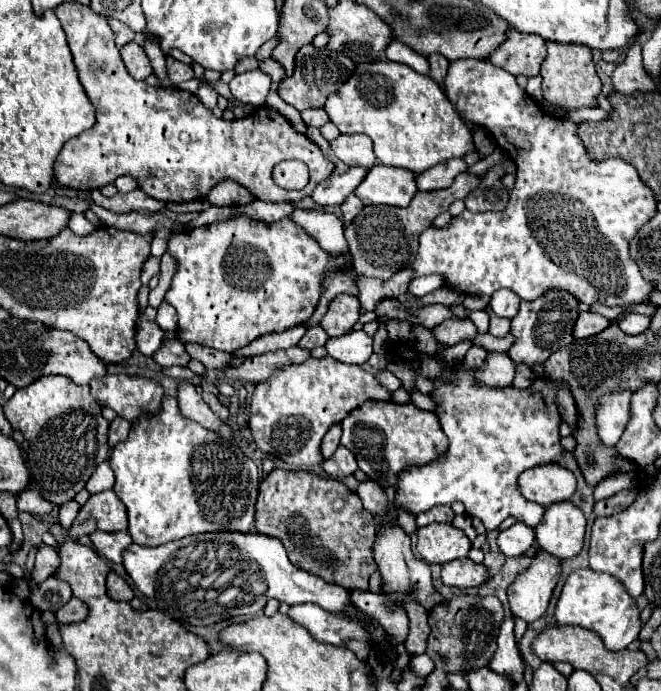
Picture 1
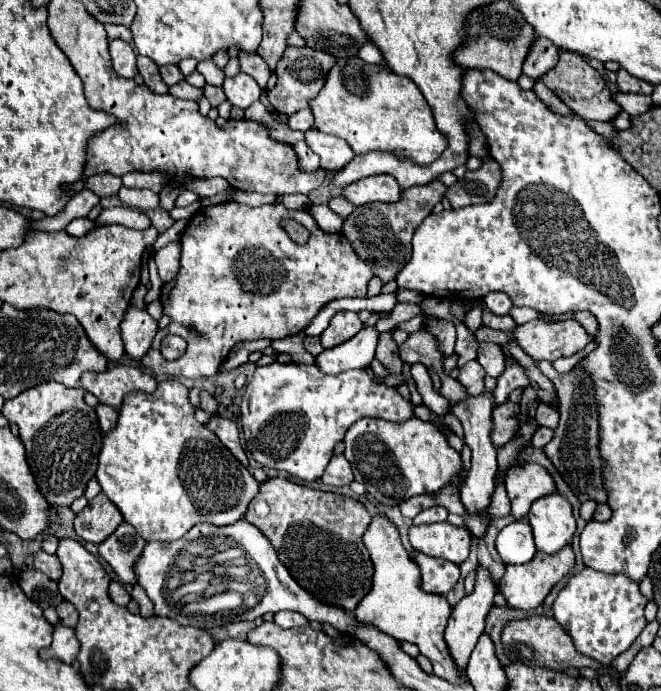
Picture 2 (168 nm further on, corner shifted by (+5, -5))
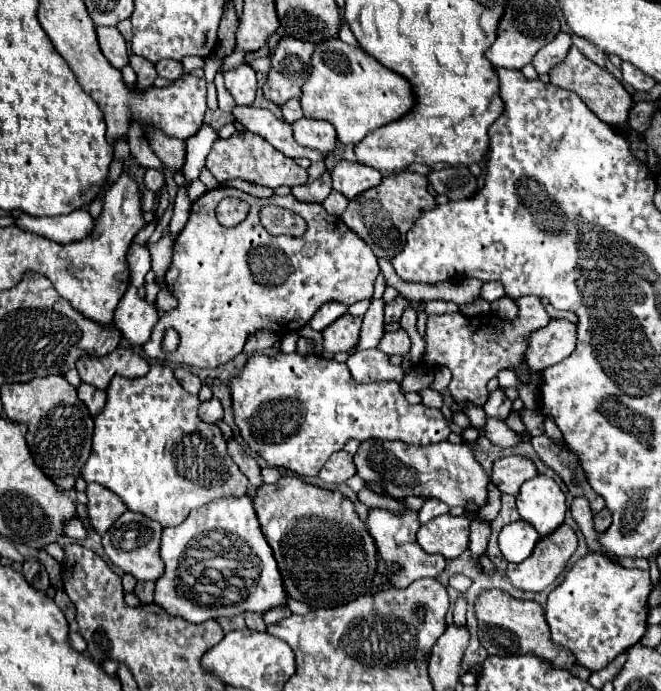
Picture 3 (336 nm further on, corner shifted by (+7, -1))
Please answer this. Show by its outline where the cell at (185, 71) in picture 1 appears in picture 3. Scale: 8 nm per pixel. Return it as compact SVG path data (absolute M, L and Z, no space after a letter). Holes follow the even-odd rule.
M165 59L165 61L155 63L155 69L157 69L159 77L169 79L169 81L173 81L173 79L177 79L177 77L183 75L183 65L181 65L181 61L173 61L173 59Z

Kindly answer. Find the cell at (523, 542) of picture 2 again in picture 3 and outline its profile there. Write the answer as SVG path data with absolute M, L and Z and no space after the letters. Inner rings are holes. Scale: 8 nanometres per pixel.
M523 519L505 525L503 531L499 533L499 547L503 551L503 557L511 563L525 561L531 555L537 541L539 533L531 523Z

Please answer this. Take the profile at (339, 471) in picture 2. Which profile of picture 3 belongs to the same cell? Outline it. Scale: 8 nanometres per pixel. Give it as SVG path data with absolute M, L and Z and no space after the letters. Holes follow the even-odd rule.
M347 451L333 453L319 471L319 479L331 485L345 483L351 475L355 475L355 463Z

